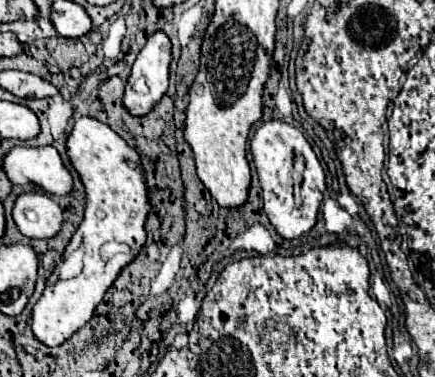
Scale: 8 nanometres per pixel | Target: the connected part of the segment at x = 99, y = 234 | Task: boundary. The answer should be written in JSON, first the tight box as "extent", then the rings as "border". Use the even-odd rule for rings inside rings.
{"extent":[31,116,149,348],"border":[[[89,116],[79,118],[67,138],[67,156],[81,176],[87,202],[83,222],[67,244],[61,262],[55,266],[41,298],[31,312],[31,330],[35,338],[51,348],[61,346],[89,322],[97,304],[103,300],[103,294],[115,282],[119,270],[137,254],[137,250],[129,254],[115,254],[105,262],[99,256],[99,248],[109,240],[123,242],[127,246],[143,246],[143,224],[149,212],[139,154],[129,148],[107,124]]]}

